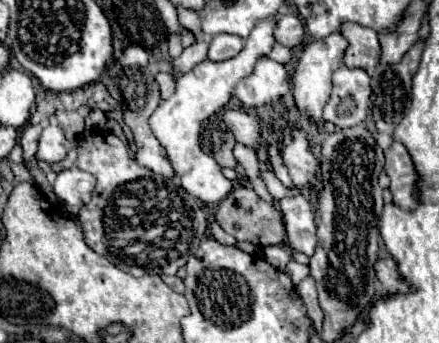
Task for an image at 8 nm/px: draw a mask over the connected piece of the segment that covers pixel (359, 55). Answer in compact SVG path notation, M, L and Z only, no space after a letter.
M341 22L337 32L347 40L347 50L343 56L343 62L347 66L361 66L369 74L373 74L381 48L379 48L379 38L377 32L371 28L363 28L353 22Z

